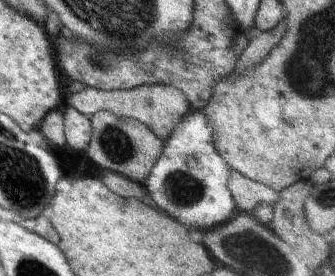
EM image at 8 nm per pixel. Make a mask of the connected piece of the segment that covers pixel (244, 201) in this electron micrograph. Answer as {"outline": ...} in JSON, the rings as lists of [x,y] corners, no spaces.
{"outline":[[[231,169],[227,187],[236,205],[248,213],[253,211],[259,203],[274,205],[279,201],[279,197],[281,197],[280,193],[275,193],[270,187],[255,183],[252,179],[243,177],[241,173],[233,169]]]}

